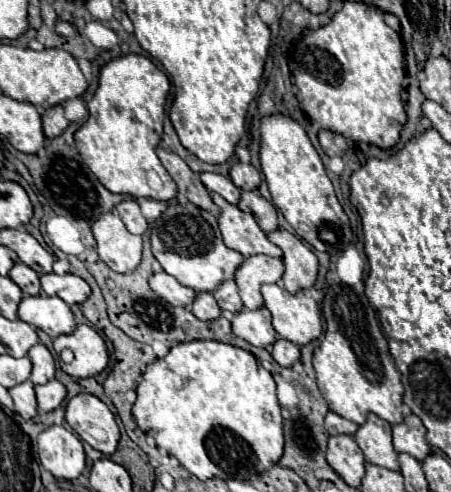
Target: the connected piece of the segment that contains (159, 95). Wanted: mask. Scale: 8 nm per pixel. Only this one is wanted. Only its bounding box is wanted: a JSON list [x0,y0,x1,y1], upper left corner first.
[74,55,176,201]

